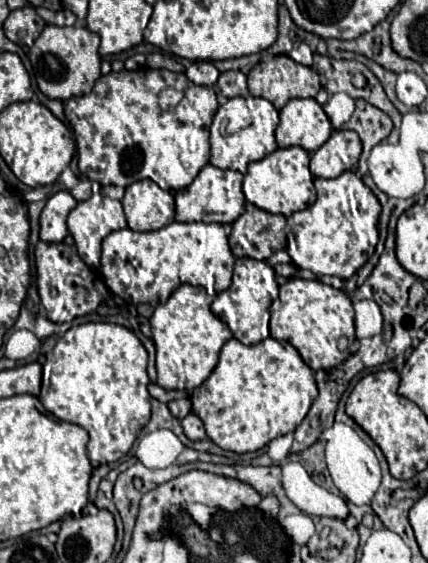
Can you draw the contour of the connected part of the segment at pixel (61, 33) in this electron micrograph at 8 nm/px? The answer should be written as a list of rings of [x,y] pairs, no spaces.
[[[83,24],[77,26],[45,26],[35,40],[29,60],[35,70],[39,90],[53,100],[69,100],[71,96],[89,94],[95,80],[101,76],[99,64],[99,36],[87,30]]]

